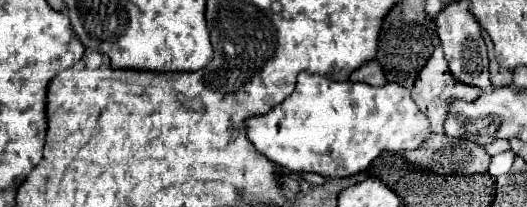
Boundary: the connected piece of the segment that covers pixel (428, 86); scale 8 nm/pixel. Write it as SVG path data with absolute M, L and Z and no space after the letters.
M438 45L436 51L432 53L430 61L426 63L426 67L420 71L416 83L414 83L414 89L412 89L412 99L414 103L420 107L422 113L426 113L428 117L430 128L435 134L442 134L444 132L444 121L450 113L450 101L456 101L456 99L462 99L462 101L474 101L482 95L484 91L478 89L478 87L468 87L464 83L456 83L454 77L450 75L450 69L448 69L448 63L444 59L444 53L442 53L442 47Z

